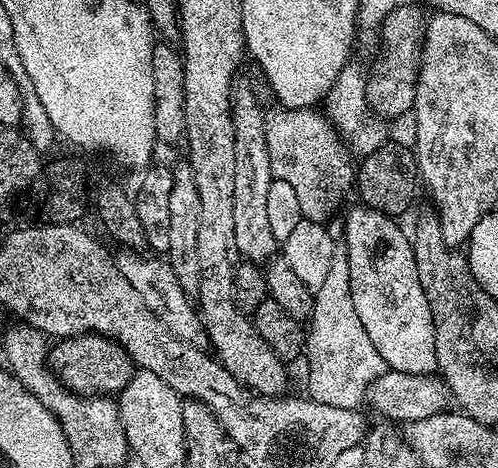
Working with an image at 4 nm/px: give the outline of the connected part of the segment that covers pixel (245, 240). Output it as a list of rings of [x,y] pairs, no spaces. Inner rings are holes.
[[[236,79],[231,90],[231,117],[235,135],[233,154],[233,235],[237,237],[237,250],[247,262],[267,262],[276,255],[277,242],[267,216],[267,196],[272,177],[269,150],[264,132],[265,113],[259,106],[255,92],[243,81]]]

